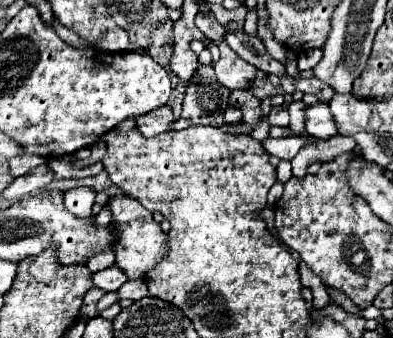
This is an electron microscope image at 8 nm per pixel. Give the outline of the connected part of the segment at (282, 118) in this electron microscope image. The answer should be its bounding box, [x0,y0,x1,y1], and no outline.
[270,107,288,127]

